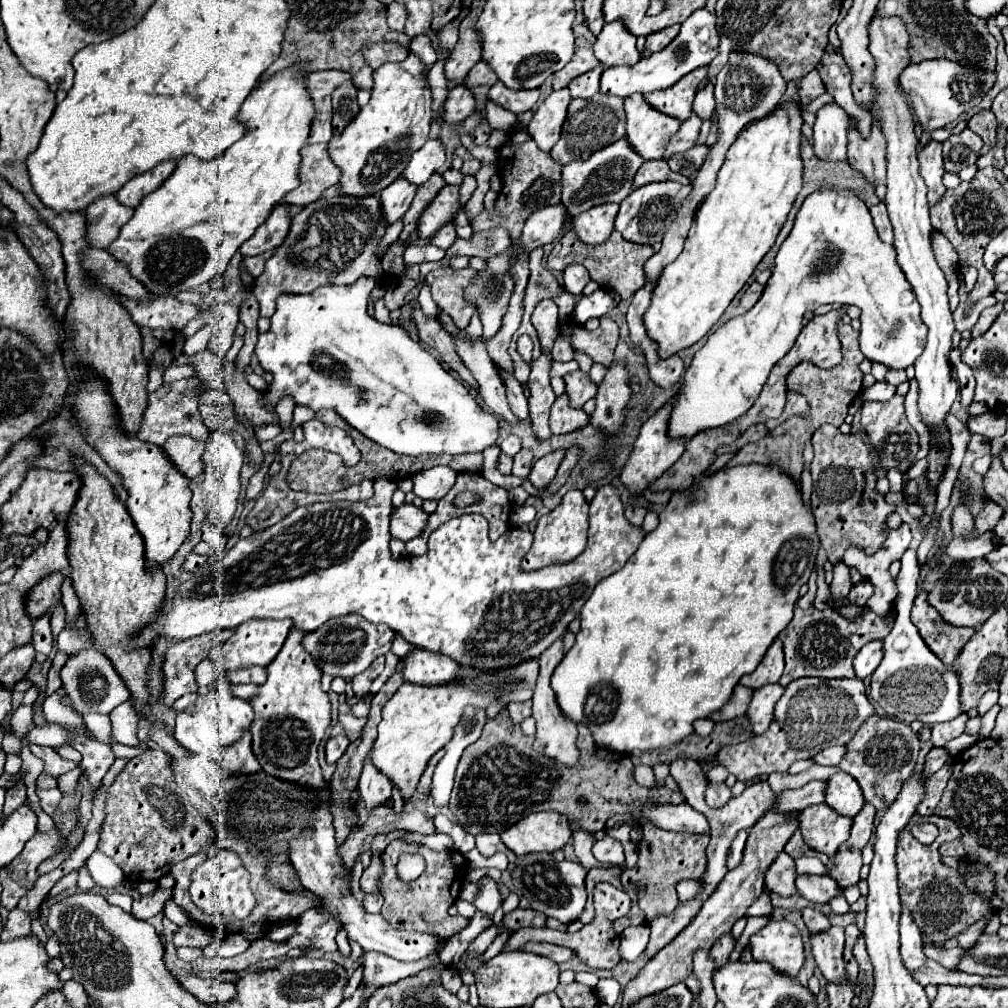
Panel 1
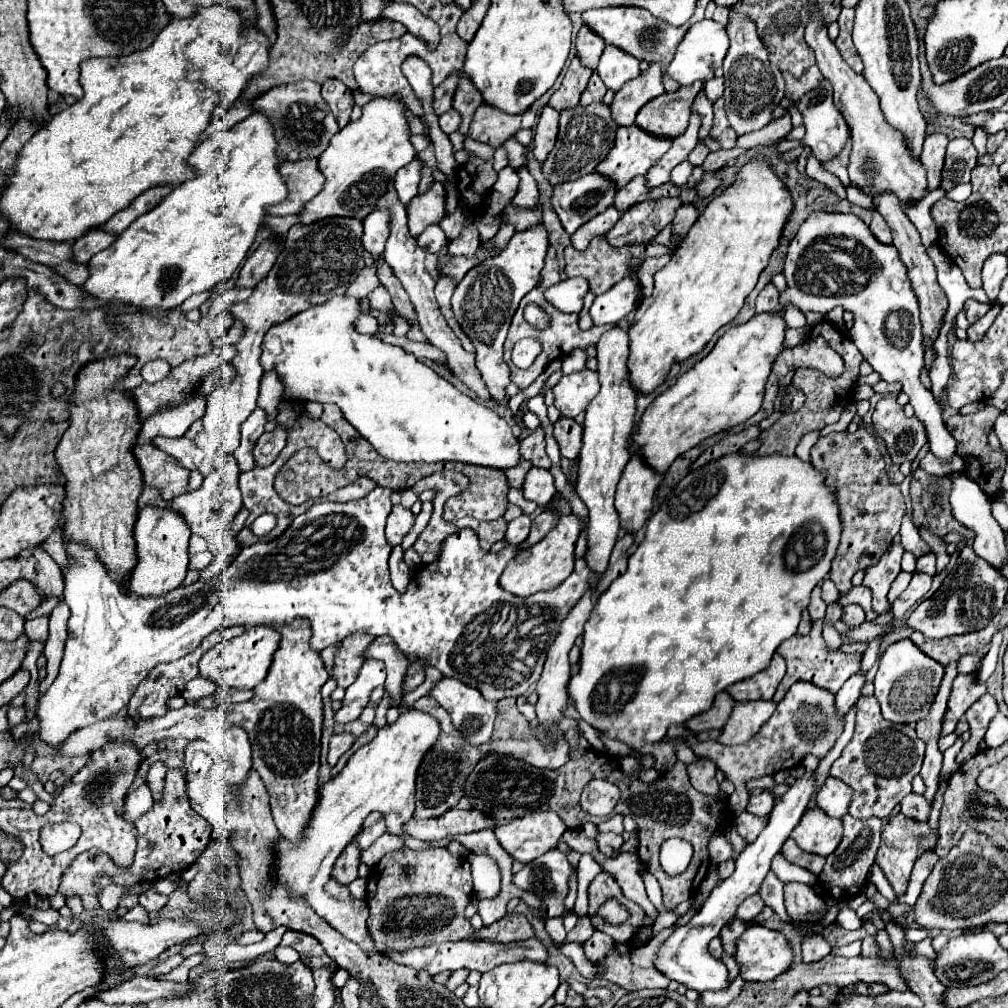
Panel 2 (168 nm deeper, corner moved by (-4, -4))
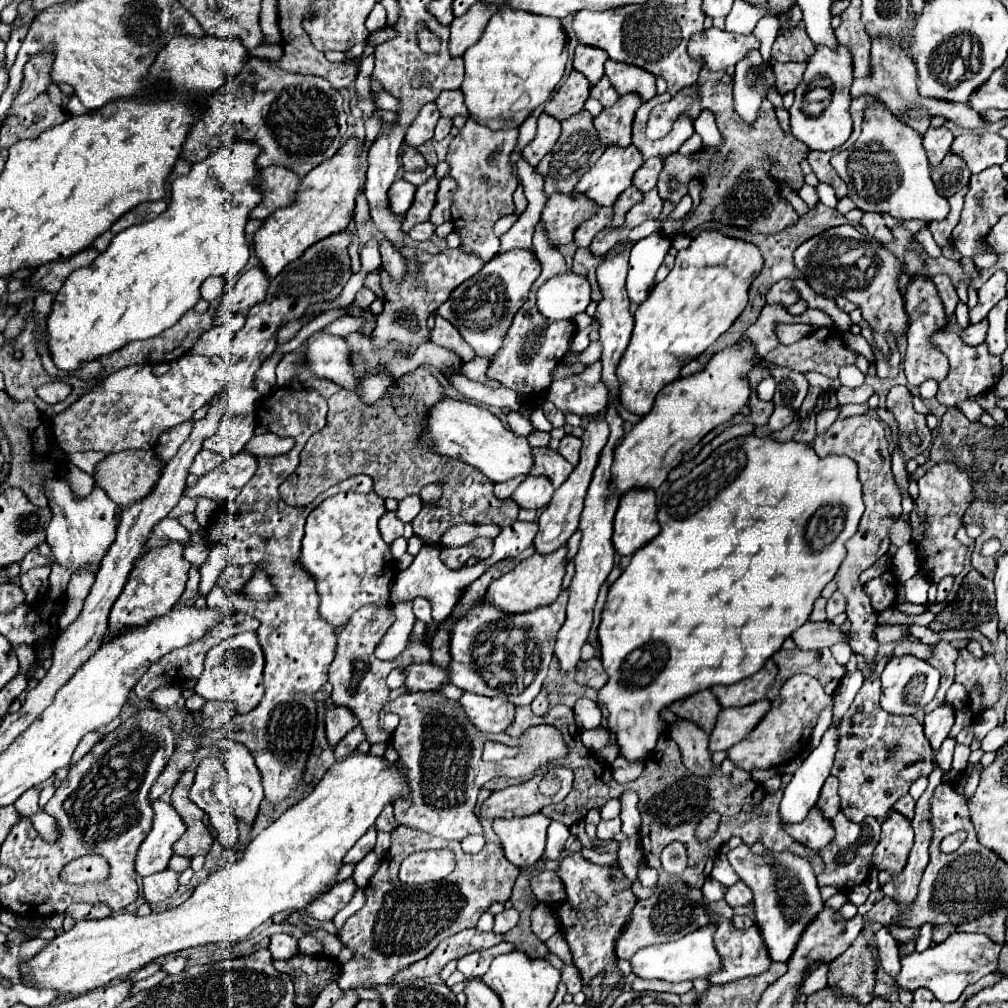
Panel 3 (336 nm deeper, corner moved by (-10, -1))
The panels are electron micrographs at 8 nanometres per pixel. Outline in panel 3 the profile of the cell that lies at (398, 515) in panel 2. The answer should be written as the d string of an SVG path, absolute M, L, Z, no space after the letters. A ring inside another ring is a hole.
M385 512L381 518L379 518L379 532L381 532L381 538L391 544L395 538L403 536L403 524L397 520L395 512Z

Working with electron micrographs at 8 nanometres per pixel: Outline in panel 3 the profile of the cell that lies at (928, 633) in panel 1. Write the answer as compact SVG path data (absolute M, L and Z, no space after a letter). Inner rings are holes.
M901 640L897 642L895 650L893 650L893 656L917 656L917 658L927 658L931 652L931 646L929 644L923 644L923 642L917 642L917 640Z

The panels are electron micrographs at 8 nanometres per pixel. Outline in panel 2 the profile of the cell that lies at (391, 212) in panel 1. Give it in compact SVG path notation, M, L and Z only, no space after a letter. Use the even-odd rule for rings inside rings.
M375 209L369 217L365 217L363 225L365 225L365 231L363 231L363 247L373 255L381 255L383 249L385 249L385 241L389 237L389 209Z

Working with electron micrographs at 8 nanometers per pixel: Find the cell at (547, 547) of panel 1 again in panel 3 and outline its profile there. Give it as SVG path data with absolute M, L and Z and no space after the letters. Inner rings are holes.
M559 548L559 552L553 552L551 556L529 556L521 560L513 570L491 582L485 600L499 608L503 614L523 614L531 612L541 606L549 606L557 600L561 592L561 582L565 576L565 554L567 548Z

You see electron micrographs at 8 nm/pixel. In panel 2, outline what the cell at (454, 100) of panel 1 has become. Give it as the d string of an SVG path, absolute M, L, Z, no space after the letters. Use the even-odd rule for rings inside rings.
M449 109L449 111L445 111L443 115L439 115L439 125L441 125L441 129L449 135L449 133L453 133L453 131L459 129L459 125L461 125L461 115L459 115L455 109Z

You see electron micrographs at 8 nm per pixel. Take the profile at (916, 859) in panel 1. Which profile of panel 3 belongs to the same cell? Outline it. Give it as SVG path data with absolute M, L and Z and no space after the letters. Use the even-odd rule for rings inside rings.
M891 812L891 816L883 822L881 840L873 850L873 866L891 874L899 872L899 868L907 864L907 850L911 850L911 840L911 822L903 814Z

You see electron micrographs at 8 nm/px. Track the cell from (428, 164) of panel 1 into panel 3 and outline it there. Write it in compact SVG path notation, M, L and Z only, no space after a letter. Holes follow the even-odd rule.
M399 178L399 180L393 182L393 186L389 188L387 196L389 196L389 208L391 208L391 212L397 214L397 216L403 216L403 214L409 210L411 202L413 202L415 186L409 184L409 182L405 182L403 178Z

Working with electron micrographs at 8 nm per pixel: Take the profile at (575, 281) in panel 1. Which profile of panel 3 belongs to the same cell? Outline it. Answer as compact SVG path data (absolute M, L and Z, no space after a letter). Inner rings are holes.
M573 272L547 280L537 290L537 308L549 320L573 320L591 302L589 282Z

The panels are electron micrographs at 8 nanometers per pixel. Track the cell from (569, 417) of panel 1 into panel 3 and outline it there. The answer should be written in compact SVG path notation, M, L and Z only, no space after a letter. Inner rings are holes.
M565 436L559 444L559 454L573 466L579 464L579 450L581 450L581 438L577 436Z

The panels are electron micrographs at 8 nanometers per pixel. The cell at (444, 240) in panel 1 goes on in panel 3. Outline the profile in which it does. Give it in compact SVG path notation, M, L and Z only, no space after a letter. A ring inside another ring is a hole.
M421 222L421 224L417 224L417 226L413 226L409 232L407 232L407 236L411 238L411 240L429 240L431 236L435 234L435 226L431 224L431 222Z

